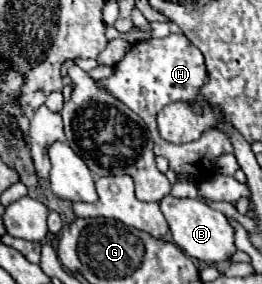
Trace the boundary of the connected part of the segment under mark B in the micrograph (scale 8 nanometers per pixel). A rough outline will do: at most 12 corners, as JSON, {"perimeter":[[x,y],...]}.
{"perimeter":[[200,200],[158,204],[172,240],[206,264],[236,252],[222,212]]}

